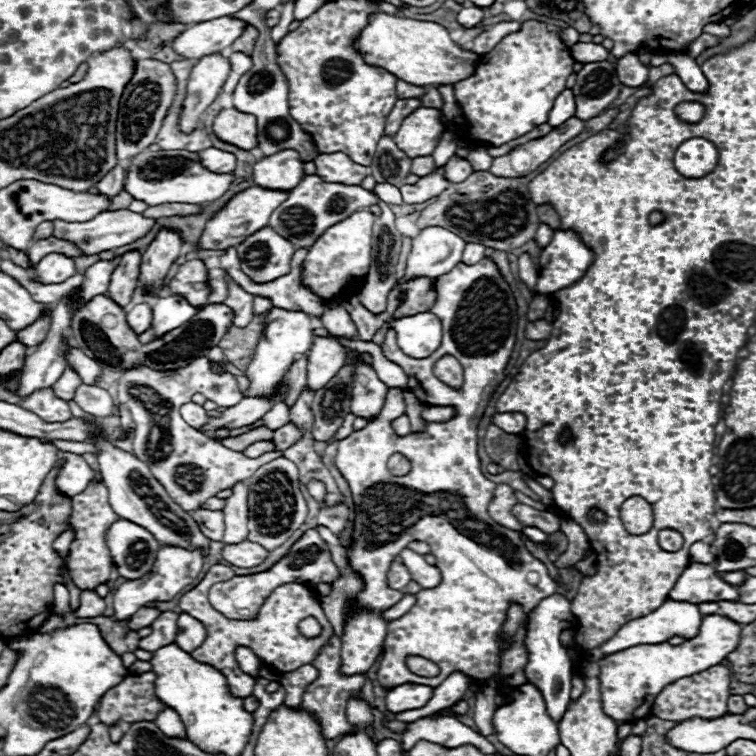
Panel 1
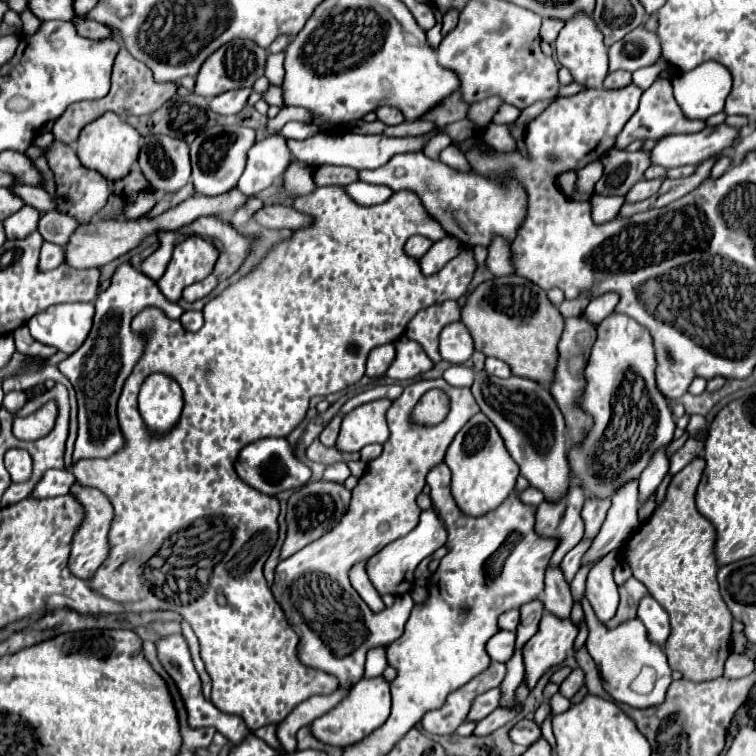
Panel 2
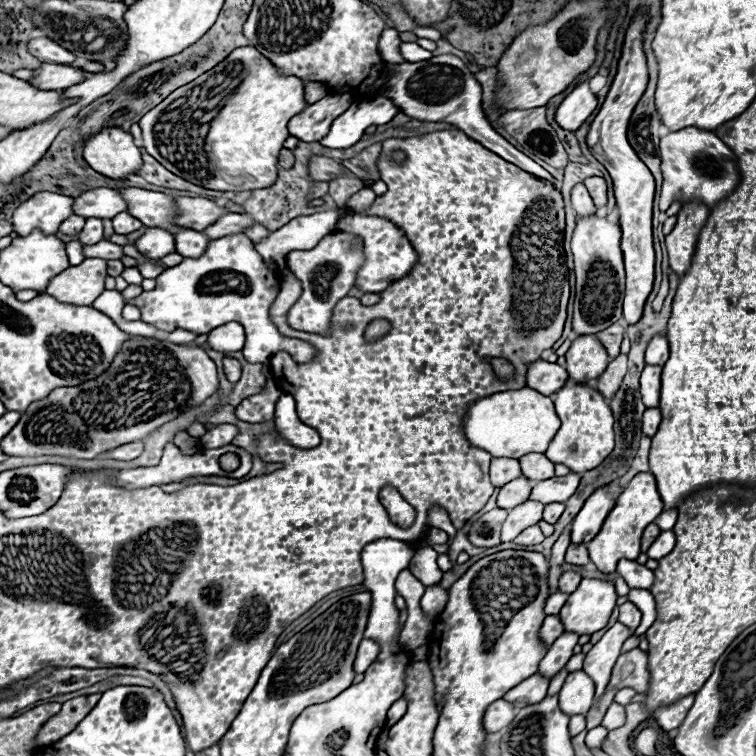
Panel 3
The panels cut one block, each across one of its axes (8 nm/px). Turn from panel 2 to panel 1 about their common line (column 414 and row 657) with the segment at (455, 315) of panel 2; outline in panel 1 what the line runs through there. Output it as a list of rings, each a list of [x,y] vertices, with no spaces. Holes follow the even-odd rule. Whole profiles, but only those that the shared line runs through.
[[[332,634],[330,644],[326,644],[326,648],[322,648],[322,652],[318,652],[318,660],[314,660],[314,664],[312,664],[314,668],[318,668],[318,678],[314,680],[314,684],[310,684],[310,688],[306,688],[306,692],[302,696],[302,706],[316,714],[318,724],[322,726],[322,734],[326,740],[344,736],[352,730],[352,726],[346,720],[346,702],[348,702],[350,694],[360,694],[360,688],[366,680],[364,674],[344,676],[340,672],[340,666],[342,666],[340,648],[342,648],[342,642],[338,640],[336,634]]]

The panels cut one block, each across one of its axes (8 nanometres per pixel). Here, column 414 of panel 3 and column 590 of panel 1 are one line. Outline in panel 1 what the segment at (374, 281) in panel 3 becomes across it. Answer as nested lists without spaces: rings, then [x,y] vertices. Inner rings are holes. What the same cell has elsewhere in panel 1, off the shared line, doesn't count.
[[[556,230],[552,242],[542,250],[538,260],[540,274],[536,290],[540,294],[552,294],[574,284],[588,270],[592,260],[594,254],[590,254],[572,230]]]

